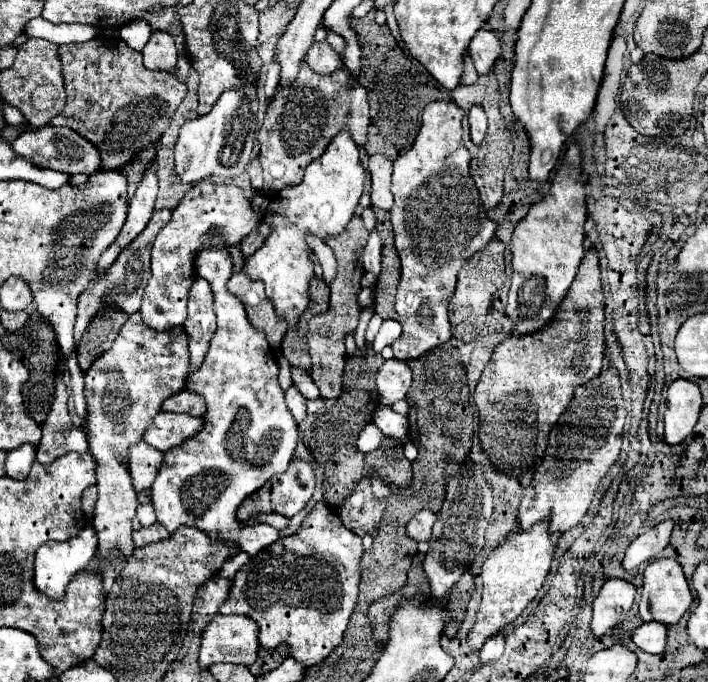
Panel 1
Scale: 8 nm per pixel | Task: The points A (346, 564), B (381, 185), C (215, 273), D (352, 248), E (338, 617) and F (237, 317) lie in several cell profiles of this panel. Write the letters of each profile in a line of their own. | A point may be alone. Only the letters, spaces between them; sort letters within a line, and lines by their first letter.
A E
B
C F
D

